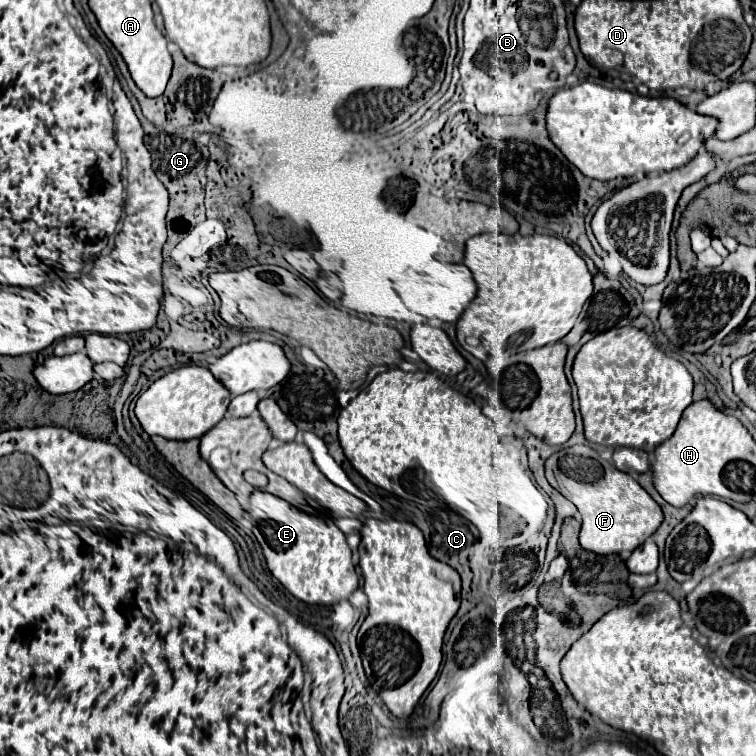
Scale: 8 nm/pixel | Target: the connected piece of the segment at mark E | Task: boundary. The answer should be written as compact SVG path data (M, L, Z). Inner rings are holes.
M255 490L251 494L253 534L259 540L271 574L299 600L307 604L337 604L347 600L359 586L359 576L353 566L353 554L345 534L333 520L305 514L285 500Z

